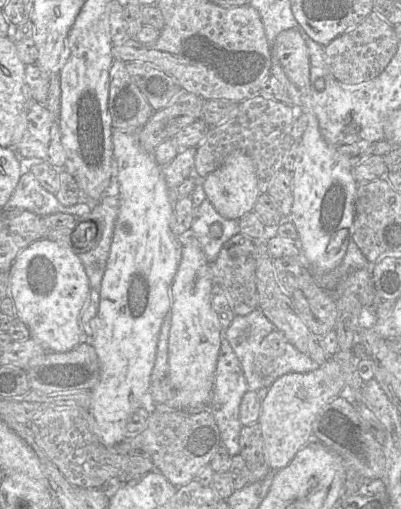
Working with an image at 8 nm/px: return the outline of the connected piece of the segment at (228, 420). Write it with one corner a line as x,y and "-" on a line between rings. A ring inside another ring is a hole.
222,337
216,364
214,388
208,409
220,431
221,445
226,448
231,458
240,455
239,436
243,425
239,419
239,408
242,397
247,391
248,386
240,362
229,342

